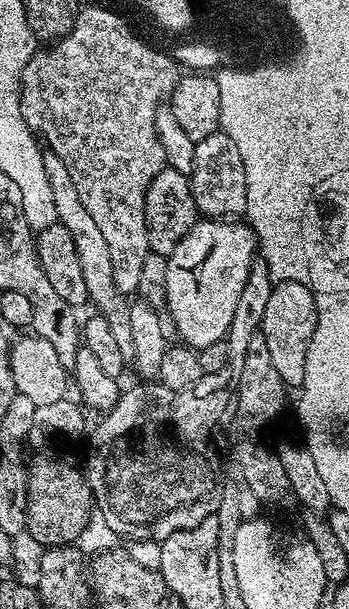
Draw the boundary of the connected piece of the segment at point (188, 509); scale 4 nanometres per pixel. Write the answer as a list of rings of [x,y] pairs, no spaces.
[[[257,257],[254,262],[251,263],[249,277],[245,281],[245,286],[241,289],[241,298],[237,301],[236,311],[233,312],[233,320],[230,321],[230,329],[227,331],[227,338],[223,342],[223,354],[222,363],[220,368],[212,375],[204,374],[195,383],[190,390],[178,391],[177,389],[169,389],[168,386],[163,385],[158,381],[139,381],[136,387],[131,387],[120,394],[117,405],[113,405],[111,411],[106,412],[102,416],[103,419],[99,424],[94,424],[93,430],[89,435],[89,443],[91,439],[91,456],[87,459],[87,467],[85,466],[85,474],[87,476],[87,483],[91,486],[91,493],[94,502],[98,504],[97,511],[103,514],[103,519],[107,522],[107,527],[111,531],[120,531],[123,535],[131,535],[134,531],[148,531],[150,538],[155,541],[162,541],[170,537],[173,533],[177,533],[181,529],[189,529],[193,525],[200,523],[215,514],[216,506],[221,498],[221,490],[219,491],[219,483],[215,480],[215,471],[206,463],[207,459],[207,442],[211,439],[211,430],[219,423],[219,418],[224,415],[225,412],[232,406],[234,397],[239,390],[240,379],[242,374],[242,368],[245,365],[246,354],[249,351],[249,342],[252,341],[252,337],[258,334],[260,325],[262,323],[263,315],[265,315],[265,308],[268,304],[269,296],[271,296],[272,289],[275,286],[274,280],[271,278],[268,272],[268,265],[266,260]]]

